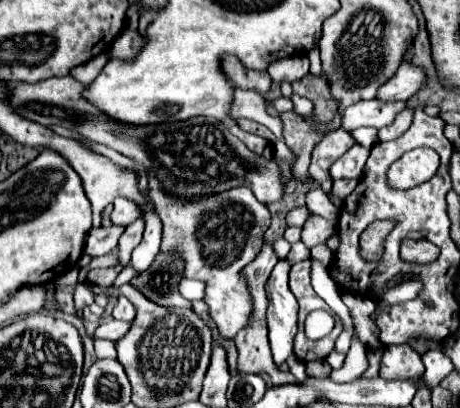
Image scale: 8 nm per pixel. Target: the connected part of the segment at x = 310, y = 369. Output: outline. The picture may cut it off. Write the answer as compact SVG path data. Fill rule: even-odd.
M324 359L309 361L305 365L308 377L327 378L332 371L331 366Z

